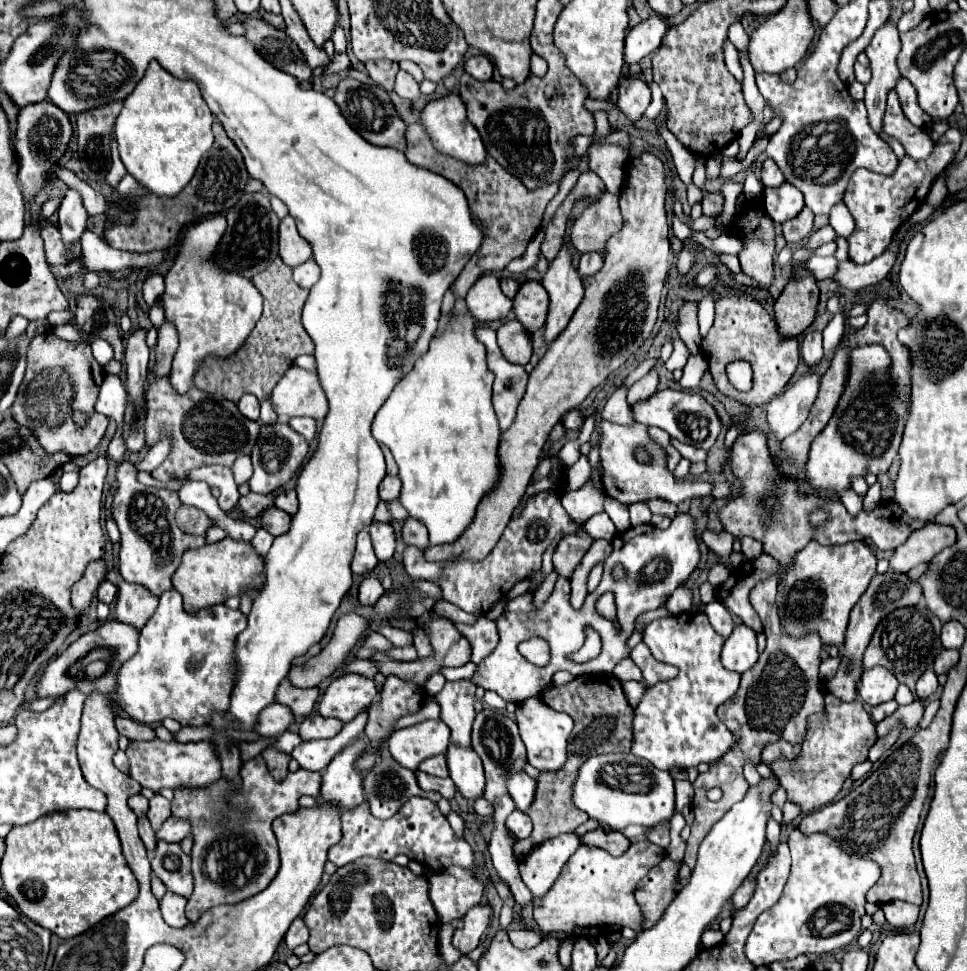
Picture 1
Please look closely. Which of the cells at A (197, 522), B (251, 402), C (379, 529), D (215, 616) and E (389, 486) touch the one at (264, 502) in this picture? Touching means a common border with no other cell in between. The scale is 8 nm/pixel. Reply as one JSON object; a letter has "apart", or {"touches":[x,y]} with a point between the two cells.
{"A":"apart","B":"apart","C":"apart","D":"apart","E":"apart"}

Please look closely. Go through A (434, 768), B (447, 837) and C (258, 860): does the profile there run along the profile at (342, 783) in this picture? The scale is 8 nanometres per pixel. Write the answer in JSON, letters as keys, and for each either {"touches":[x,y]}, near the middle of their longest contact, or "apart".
{"A":"apart","B":{"touches":[354,807]},"C":{"touches":[320,785]}}

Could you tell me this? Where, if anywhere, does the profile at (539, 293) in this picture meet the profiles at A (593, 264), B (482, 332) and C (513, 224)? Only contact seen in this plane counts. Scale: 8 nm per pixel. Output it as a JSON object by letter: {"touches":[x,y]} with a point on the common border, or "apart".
{"A":"apart","B":"apart","C":"apart"}

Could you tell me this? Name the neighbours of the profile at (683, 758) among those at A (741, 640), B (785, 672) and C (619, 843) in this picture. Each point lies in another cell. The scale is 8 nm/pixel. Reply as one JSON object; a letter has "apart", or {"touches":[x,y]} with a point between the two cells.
{"A":{"touches":[723,664]},"B":{"touches":[725,724]},"C":"apart"}

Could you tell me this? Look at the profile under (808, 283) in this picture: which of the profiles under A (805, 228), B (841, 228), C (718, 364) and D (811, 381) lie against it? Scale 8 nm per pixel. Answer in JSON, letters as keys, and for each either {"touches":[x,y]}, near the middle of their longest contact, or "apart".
{"A":"apart","B":"apart","C":{"touches":[779,328]},"D":"apart"}

